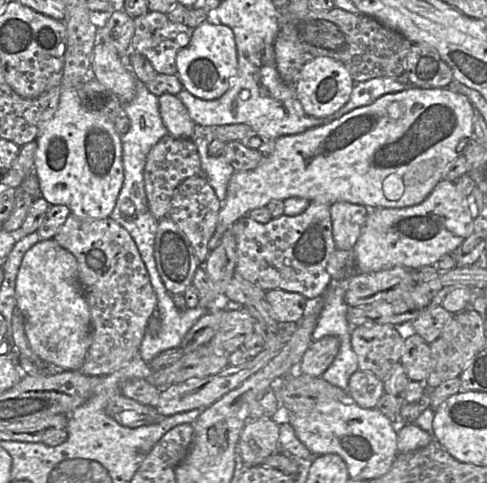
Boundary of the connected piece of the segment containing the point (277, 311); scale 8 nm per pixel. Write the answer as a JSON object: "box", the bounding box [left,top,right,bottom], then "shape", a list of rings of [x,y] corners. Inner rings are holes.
{"box":[265,289,307,323],"shape":[[[272,289],[265,292],[271,316],[279,323],[299,323],[304,315],[307,299],[294,292]]]}

